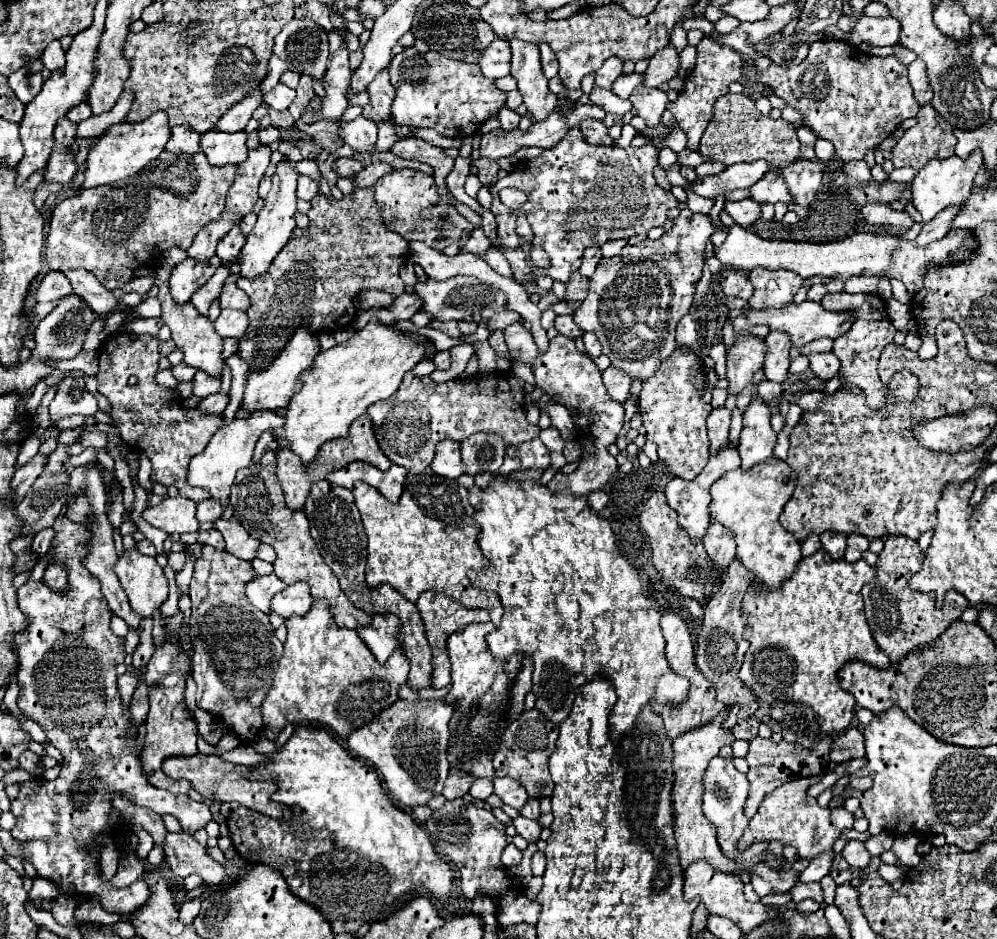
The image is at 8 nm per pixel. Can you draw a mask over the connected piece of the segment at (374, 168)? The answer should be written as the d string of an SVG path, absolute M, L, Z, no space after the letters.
M381 161L379 163L371 163L361 173L355 175L353 183L359 185L359 187L371 187L371 185L375 185L375 181L379 181L381 177L385 177L391 171L393 171L393 165L391 163L381 163Z

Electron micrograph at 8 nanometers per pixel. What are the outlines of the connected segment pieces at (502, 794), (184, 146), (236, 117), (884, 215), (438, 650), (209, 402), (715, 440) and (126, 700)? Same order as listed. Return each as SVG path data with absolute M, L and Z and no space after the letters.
M501 777L501 779L495 779L495 795L505 803L505 805L511 805L511 807L523 807L529 799L529 795L525 793L523 785L511 777Z
M181 125L173 127L171 139L167 143L167 151L195 155L195 153L199 153L199 139L201 139L201 135L191 127L181 127Z
M257 87L249 97L245 97L243 101L235 103L231 109L227 109L227 113L217 121L215 129L219 131L229 131L229 133L235 133L235 131L243 131L253 115L253 111L263 103L263 91L261 87Z
M865 203L861 207L867 223L873 225L895 225L895 227L913 227L913 219L905 211L893 211L887 203Z
M433 591L421 593L421 597L417 599L415 605L419 609L419 615L421 615L423 623L425 623L427 641L429 641L429 645L433 649L433 665L435 665L435 671L433 671L433 687L435 689L441 689L441 687L445 687L445 685L451 683L451 663L449 663L449 657L447 657L447 647L445 647L447 637L453 631L457 631L457 629L461 629L461 627L465 627L465 625L469 625L473 621L475 623L485 623L485 621L491 621L491 617L483 609L467 609L461 603L457 603L455 599L451 599L451 597L443 595L443 593L433 593Z
M215 393L215 395L209 395L209 397L205 397L203 401L201 401L201 405L199 405L199 409L203 411L203 413L221 413L225 407L227 407L227 403L229 403L229 393Z
M717 407L709 413L707 428L710 439L709 453L717 454L721 445L727 445L729 437L729 423L731 423L731 411L725 407Z
M125 673L125 675L119 677L119 693L121 693L121 701L123 701L123 711L125 713L129 711L129 705L131 705L131 697L133 697L135 687L137 687L135 673Z

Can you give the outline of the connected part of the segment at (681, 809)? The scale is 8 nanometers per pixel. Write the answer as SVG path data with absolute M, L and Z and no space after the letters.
M719 715L709 725L701 725L695 731L691 729L687 733L681 733L673 741L673 751L675 751L675 759L673 759L673 767L675 767L675 783L673 783L675 839L677 839L677 849L679 849L683 869L687 869L687 865L691 865L697 859L707 859L719 871L725 871L725 873L737 871L735 861L721 853L719 843L717 843L715 825L711 825L711 821L707 821L707 817L703 815L703 803L701 803L703 773L705 773L709 761L719 755L719 749L723 745L731 745L735 741L733 733L729 729L723 729L723 721L725 721L725 715Z

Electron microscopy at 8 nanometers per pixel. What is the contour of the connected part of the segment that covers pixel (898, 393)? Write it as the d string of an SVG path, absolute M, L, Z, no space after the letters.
M897 372L893 377L904 377L901 384L891 391L891 397L897 397L898 401L913 401L919 392L919 380L911 372Z

